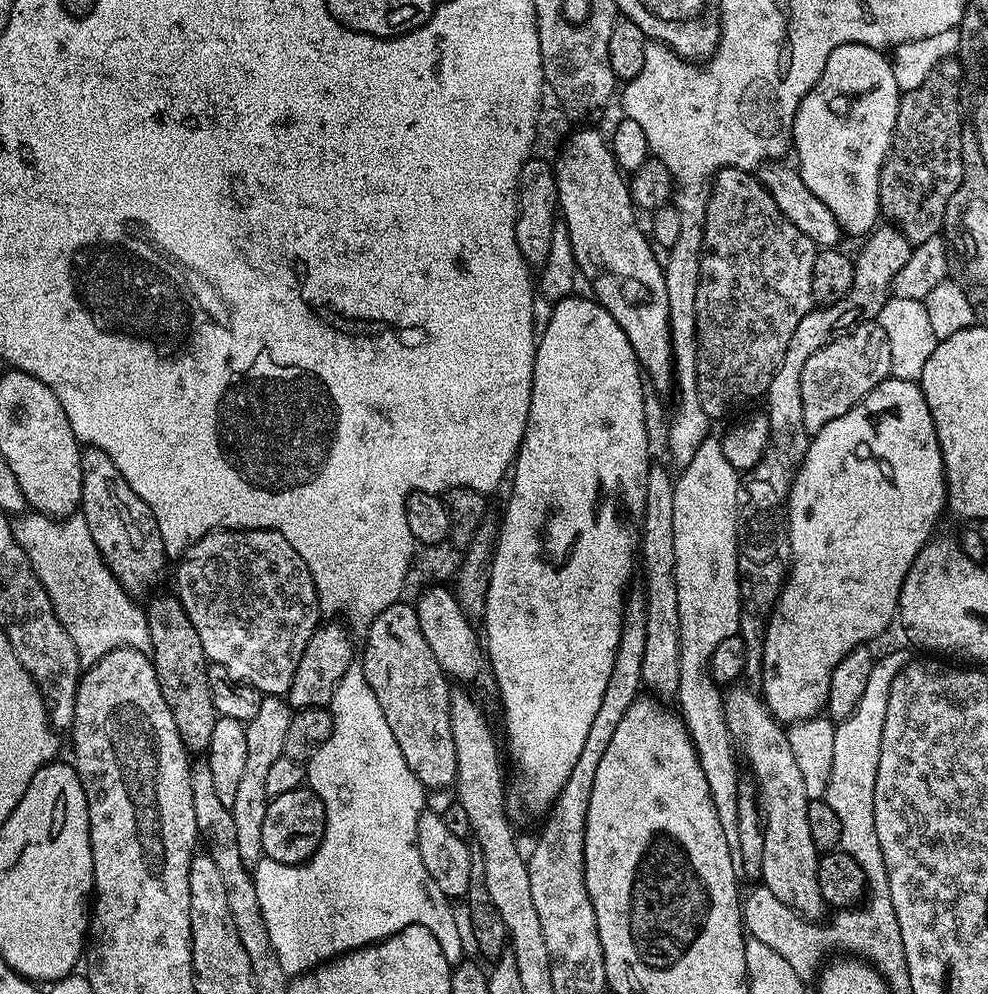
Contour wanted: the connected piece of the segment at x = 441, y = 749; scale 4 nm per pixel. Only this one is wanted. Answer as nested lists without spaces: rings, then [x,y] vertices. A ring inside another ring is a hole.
[[[397,602],[386,606],[386,610],[382,610],[382,614],[378,614],[378,618],[374,618],[374,622],[366,629],[368,636],[364,640],[364,660],[362,659],[362,667],[366,674],[366,682],[368,688],[374,690],[374,698],[376,704],[382,706],[382,714],[386,714],[386,722],[390,722],[390,730],[394,730],[394,738],[398,742],[398,746],[402,746],[402,758],[406,758],[406,766],[410,766],[410,770],[414,770],[414,774],[424,784],[425,789],[432,788],[448,788],[451,789],[456,782],[456,771],[458,770],[458,758],[454,754],[454,734],[450,730],[450,698],[453,689],[448,688],[450,685],[449,677],[445,676],[442,666],[438,666],[438,658],[434,658],[434,650],[430,650],[429,644],[426,643],[426,634],[422,634],[422,626],[418,626],[418,614],[415,607],[411,603]]]

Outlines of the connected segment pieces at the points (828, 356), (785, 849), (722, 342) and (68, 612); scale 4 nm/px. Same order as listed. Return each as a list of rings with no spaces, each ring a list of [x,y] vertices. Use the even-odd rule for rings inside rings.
[[[878,322],[860,324],[850,334],[822,346],[802,366],[802,422],[806,422],[806,430],[810,434],[822,430],[826,422],[846,414],[874,386],[891,376],[890,341]]]
[[[729,687],[729,692],[723,693],[724,714],[739,755],[748,759],[748,768],[753,772],[749,773],[758,785],[760,806],[764,810],[766,846],[762,846],[760,880],[774,898],[786,902],[786,906],[801,916],[819,921],[823,917],[820,915],[826,911],[824,895],[818,886],[821,853],[814,846],[814,838],[810,838],[809,798],[797,759],[790,748],[788,733],[757,693],[755,696],[748,688],[736,687]]]
[[[721,168],[711,181],[712,192],[708,195],[708,205],[706,206],[706,222],[704,223],[704,243],[700,254],[700,285],[698,286],[698,302],[696,303],[696,337],[698,338],[698,398],[702,398],[702,410],[710,418],[724,416],[731,408],[736,408],[739,404],[744,404],[747,400],[752,400],[755,396],[763,397],[770,386],[770,378],[782,366],[782,358],[786,358],[786,346],[790,346],[790,337],[794,335],[794,329],[798,327],[798,322],[806,318],[806,314],[814,306],[812,298],[812,271],[814,270],[814,258],[818,251],[818,245],[782,210],[778,210],[778,202],[752,172],[744,172],[740,168]]]
[[[28,510],[12,520],[12,533],[34,574],[38,574],[46,594],[50,594],[58,622],[62,622],[66,634],[74,638],[81,665],[94,665],[115,648],[151,653],[147,611],[141,605],[139,608],[136,605],[139,603],[116,581],[98,546],[94,546],[90,526],[86,526],[82,514],[73,514],[61,522]]]

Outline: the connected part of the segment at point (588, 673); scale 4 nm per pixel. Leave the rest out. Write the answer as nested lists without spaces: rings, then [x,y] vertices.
[[[571,294],[551,305],[552,317],[549,318],[545,328],[543,325],[536,342],[530,414],[526,422],[526,434],[522,438],[515,465],[510,472],[512,497],[504,508],[504,521],[501,522],[500,532],[498,528],[498,535],[494,540],[488,574],[488,593],[482,617],[488,663],[492,666],[495,687],[497,689],[500,687],[500,704],[504,707],[504,732],[508,735],[506,752],[512,755],[512,760],[520,771],[516,784],[520,787],[525,802],[534,811],[541,811],[540,813],[551,808],[566,778],[570,778],[570,770],[574,770],[574,765],[578,763],[582,746],[586,743],[586,734],[594,722],[594,714],[598,711],[598,706],[602,706],[602,694],[606,691],[606,681],[610,679],[610,670],[614,667],[614,654],[618,650],[618,638],[622,634],[624,602],[626,589],[629,587],[628,579],[632,576],[632,564],[634,568],[634,536],[624,529],[624,524],[620,521],[620,496],[630,507],[639,509],[644,502],[646,478],[650,467],[648,420],[644,417],[646,380],[642,375],[640,362],[630,346],[630,338],[626,338],[622,326],[614,322],[614,318],[600,305],[599,300],[595,298],[587,300],[586,297],[578,295]]]

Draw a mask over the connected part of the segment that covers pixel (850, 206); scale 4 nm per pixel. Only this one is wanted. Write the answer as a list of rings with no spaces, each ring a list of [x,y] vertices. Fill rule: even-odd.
[[[843,44],[838,46],[838,50],[830,53],[830,58],[826,58],[826,70],[822,70],[818,82],[814,82],[814,86],[806,94],[806,98],[802,98],[802,102],[798,106],[798,114],[794,118],[794,126],[792,127],[792,148],[794,149],[794,156],[796,152],[797,161],[795,160],[795,163],[798,165],[800,177],[802,182],[806,182],[806,186],[810,186],[810,191],[813,194],[818,194],[818,198],[822,198],[822,202],[826,202],[827,208],[830,209],[830,214],[834,214],[841,231],[847,235],[849,232],[852,236],[860,236],[859,238],[867,237],[868,233],[877,227],[878,221],[881,219],[880,199],[878,198],[880,171],[892,145],[892,135],[896,129],[901,95],[898,82],[894,82],[892,61],[881,49],[871,48],[865,44]]]

